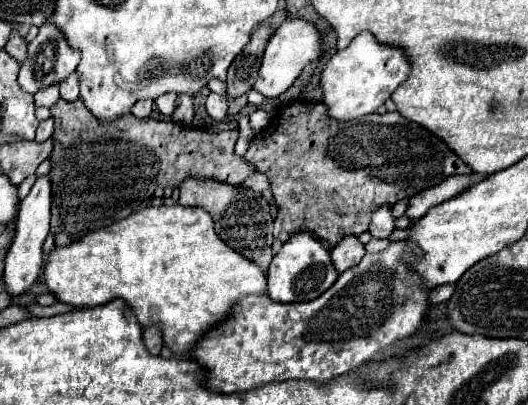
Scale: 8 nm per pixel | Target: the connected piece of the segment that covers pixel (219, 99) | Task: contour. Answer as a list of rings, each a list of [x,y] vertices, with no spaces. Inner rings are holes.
[[[209,94],[209,96],[207,96],[207,102],[205,102],[205,108],[207,108],[207,114],[209,114],[215,122],[221,122],[221,120],[227,118],[227,98],[225,98],[225,96]]]

